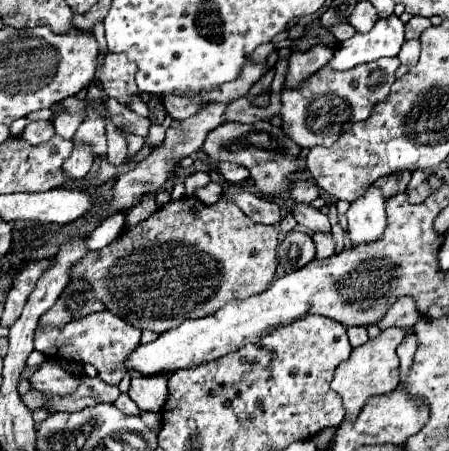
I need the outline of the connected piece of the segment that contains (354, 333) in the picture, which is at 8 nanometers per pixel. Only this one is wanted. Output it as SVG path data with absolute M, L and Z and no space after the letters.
M365 326L347 328L347 334L349 334L349 340L351 340L351 346L353 346L353 348L357 348L357 346L361 346L361 344L365 344L365 342L369 340Z

